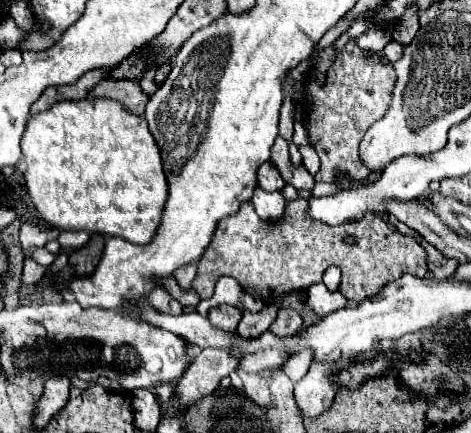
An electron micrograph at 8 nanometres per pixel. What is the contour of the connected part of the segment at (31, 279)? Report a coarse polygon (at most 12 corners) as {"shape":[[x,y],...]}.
{"shape":[[32,257],[24,259],[22,283],[36,283],[46,275],[46,267]]}

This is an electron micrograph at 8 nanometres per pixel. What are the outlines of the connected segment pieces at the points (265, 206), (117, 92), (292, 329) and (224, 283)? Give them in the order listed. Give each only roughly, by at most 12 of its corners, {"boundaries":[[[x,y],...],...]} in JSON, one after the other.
{"boundaries":[[[257,183],[251,201],[262,220],[278,221],[286,201],[281,191]],[[106,79],[90,97],[110,97],[142,115],[150,99],[138,81]],[[280,309],[268,331],[280,339],[296,335],[302,315]],[[220,277],[210,299],[196,307],[206,317],[208,309],[230,303],[240,305],[242,287],[232,277]]]}

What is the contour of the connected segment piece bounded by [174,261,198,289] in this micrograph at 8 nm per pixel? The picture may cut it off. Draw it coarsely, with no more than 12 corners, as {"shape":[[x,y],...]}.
{"shape":[[198,261],[174,271],[182,289],[196,277]]}

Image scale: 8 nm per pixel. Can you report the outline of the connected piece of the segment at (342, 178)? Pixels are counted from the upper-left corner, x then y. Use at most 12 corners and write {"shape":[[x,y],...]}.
{"shape":[[336,171],[340,189],[358,189],[370,185],[368,181],[356,181],[342,171]]}

